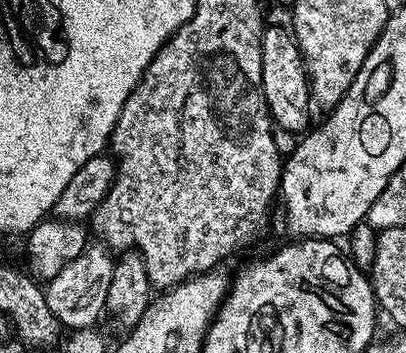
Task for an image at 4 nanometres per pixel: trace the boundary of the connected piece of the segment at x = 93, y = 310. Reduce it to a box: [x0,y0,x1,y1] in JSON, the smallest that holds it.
[44,243,113,330]

